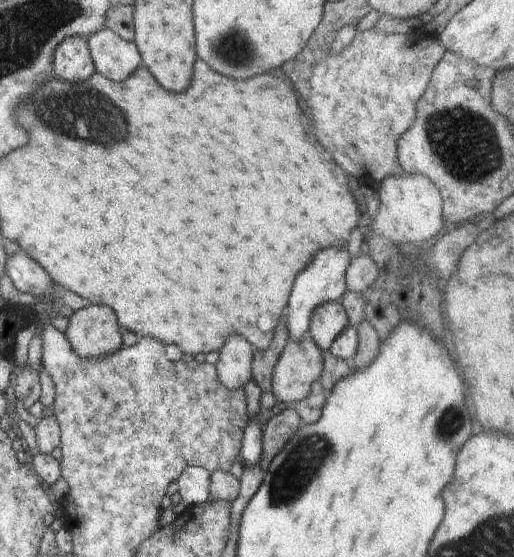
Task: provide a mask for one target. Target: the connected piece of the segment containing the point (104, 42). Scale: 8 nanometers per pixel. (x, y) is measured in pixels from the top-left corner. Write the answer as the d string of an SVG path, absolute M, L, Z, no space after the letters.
M100 27L87 39L96 72L113 81L123 81L144 65L135 42L120 38L111 28Z

